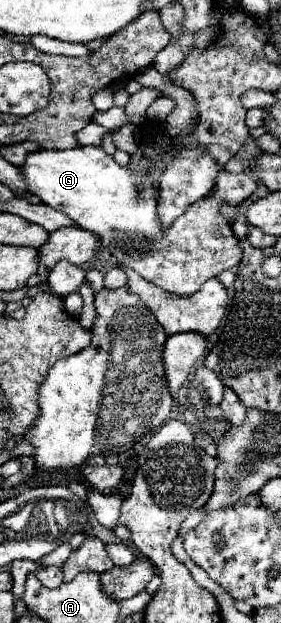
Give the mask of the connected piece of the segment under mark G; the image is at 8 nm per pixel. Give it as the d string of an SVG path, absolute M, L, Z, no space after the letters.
M77 146L71 150L39 150L31 152L25 160L25 164L19 168L25 176L27 188L41 198L43 204L49 204L55 210L67 212L69 218L73 218L83 230L93 232L103 248L123 266L139 272L145 280L157 284L159 288L189 296L199 290L199 286L221 274L223 270L229 270L241 262L241 248L239 238L233 234L231 224L227 218L223 218L221 208L223 206L237 206L245 198L249 198L257 190L257 180L251 176L251 172L229 172L221 168L215 180L215 188L209 192L209 196L197 200L187 208L183 216L179 216L169 228L163 228L157 218L157 200L159 190L149 178L145 170L133 170L127 166L119 166L113 156L105 154L101 146Z

